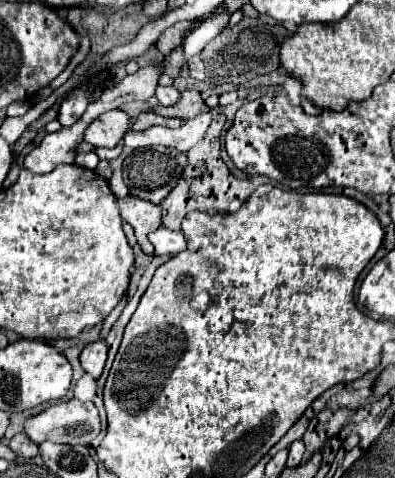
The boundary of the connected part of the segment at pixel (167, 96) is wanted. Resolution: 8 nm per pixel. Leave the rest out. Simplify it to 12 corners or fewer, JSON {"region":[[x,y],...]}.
{"region":[[157,87],[155,97],[169,107],[181,99],[175,87]]}

